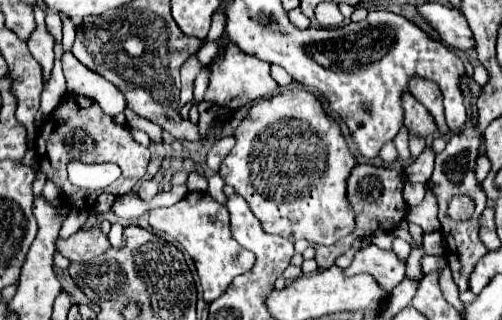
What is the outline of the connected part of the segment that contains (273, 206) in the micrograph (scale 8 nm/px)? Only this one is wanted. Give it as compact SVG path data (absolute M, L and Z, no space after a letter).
M296 88L284 90L270 100L254 104L244 122L234 132L234 138L236 146L224 158L220 176L248 202L248 206L254 210L254 216L264 224L268 234L280 234L292 242L304 238L312 244L318 242L330 246L354 230L354 214L348 206L348 200L344 198L344 190L346 178L356 160L350 154L340 128L330 122L330 116L322 110L314 94Z

